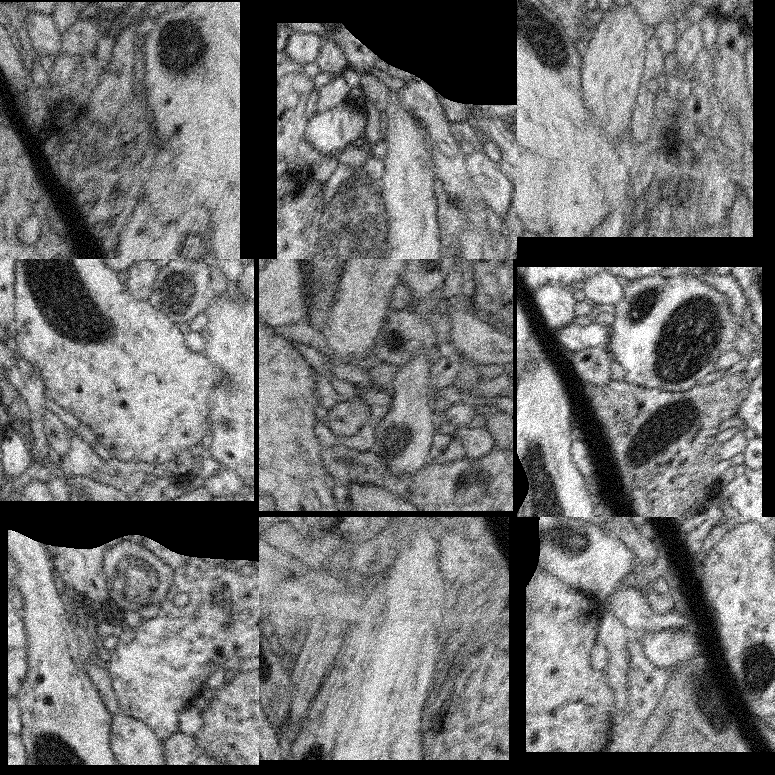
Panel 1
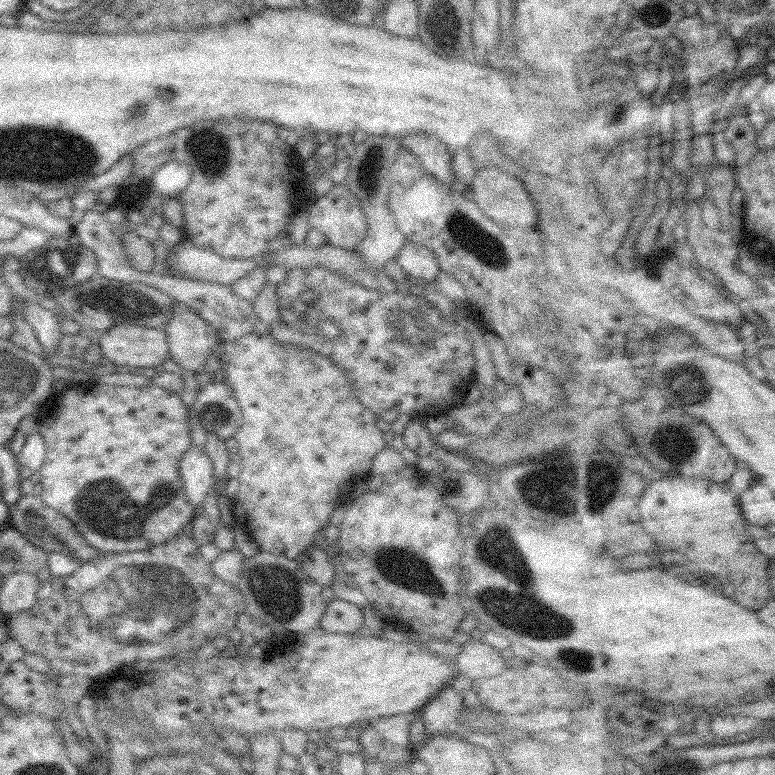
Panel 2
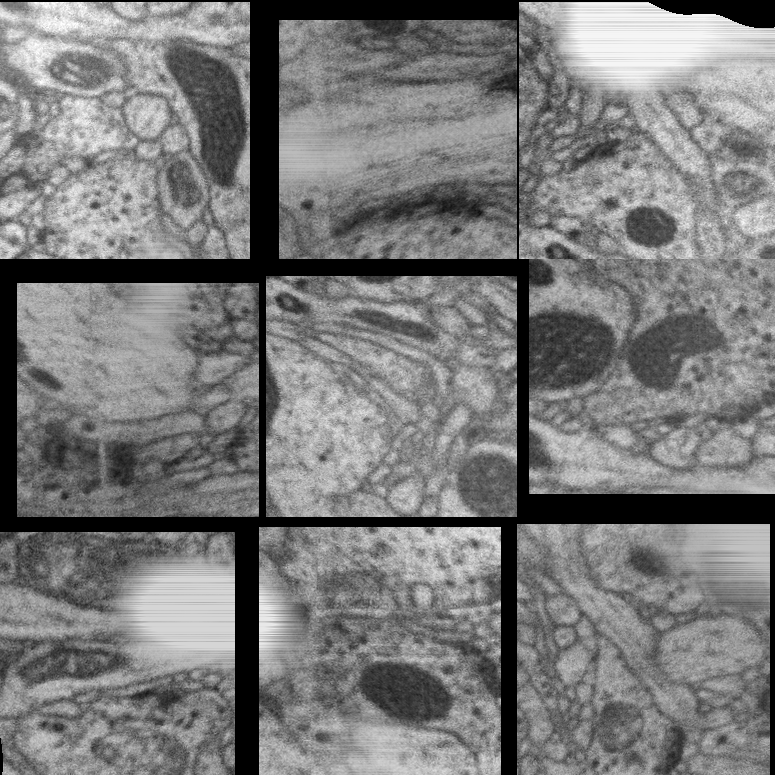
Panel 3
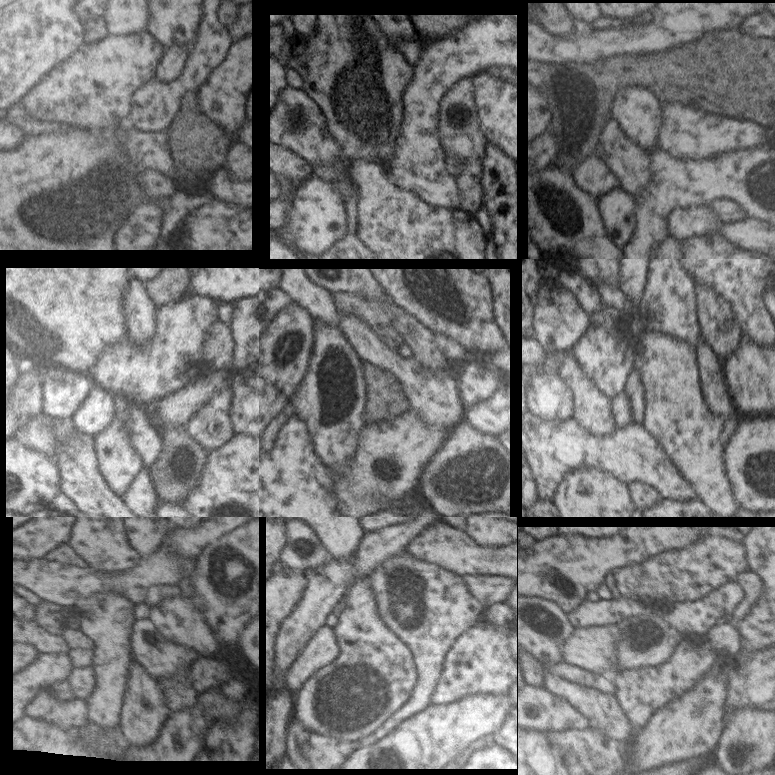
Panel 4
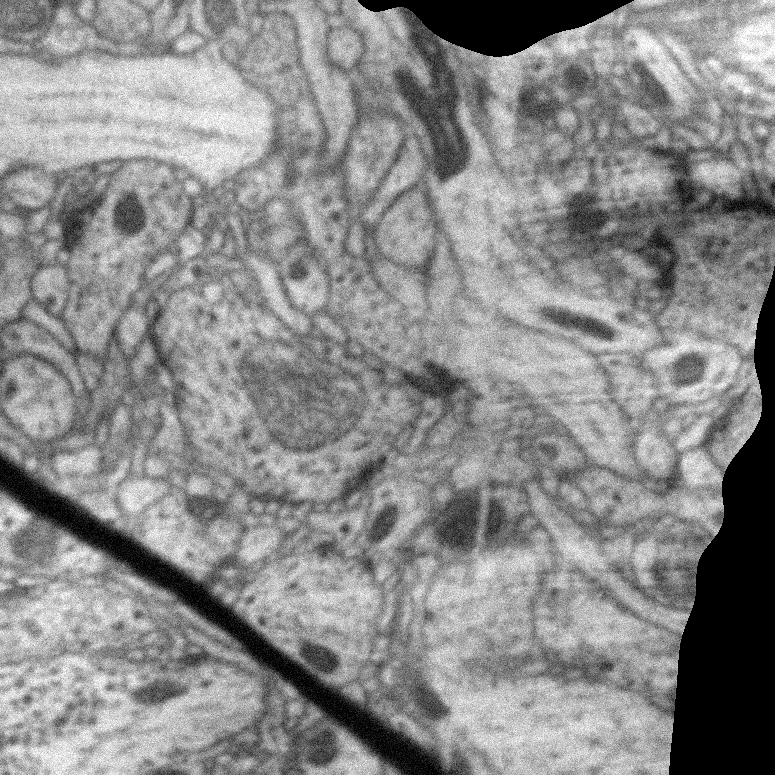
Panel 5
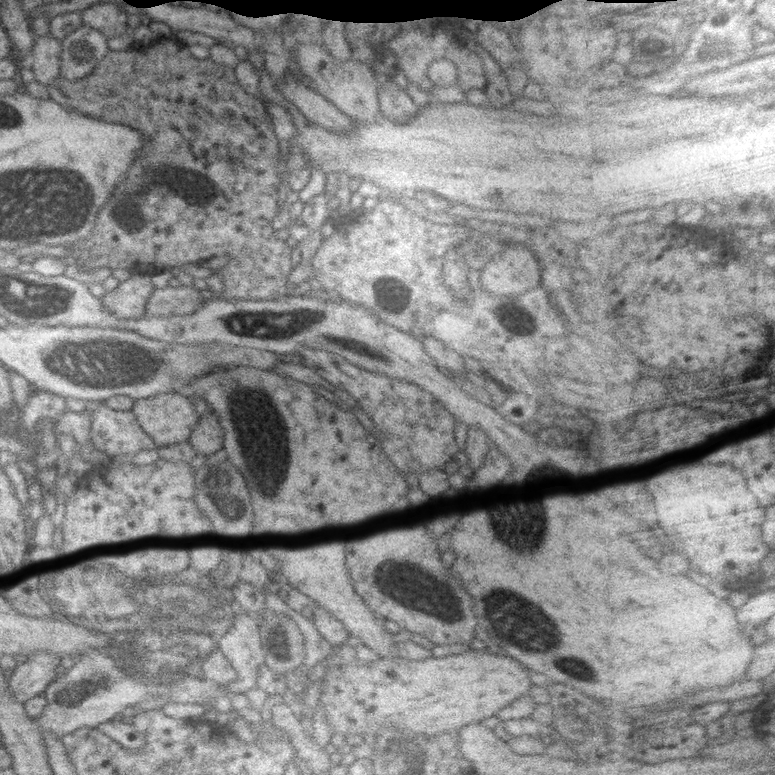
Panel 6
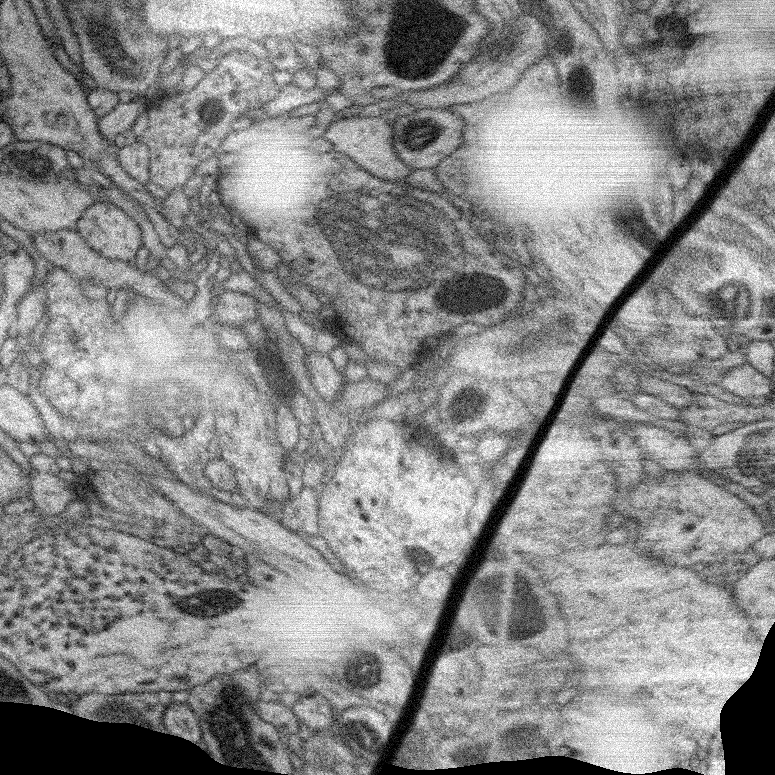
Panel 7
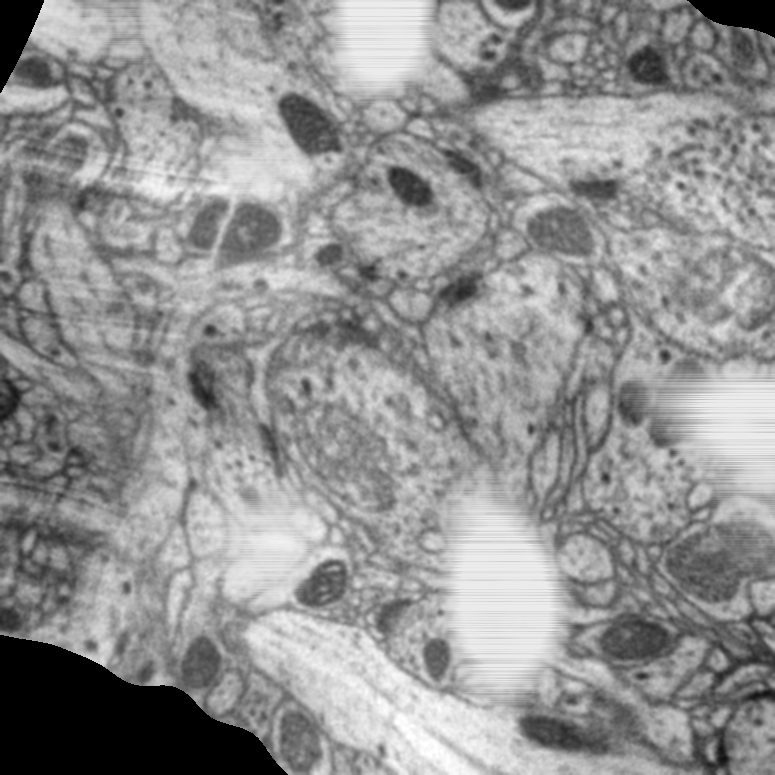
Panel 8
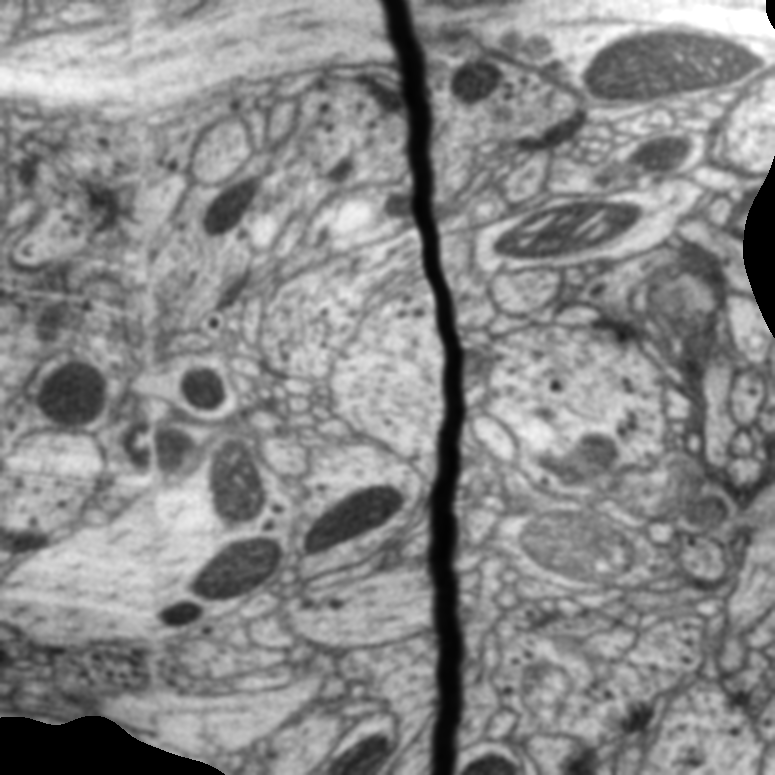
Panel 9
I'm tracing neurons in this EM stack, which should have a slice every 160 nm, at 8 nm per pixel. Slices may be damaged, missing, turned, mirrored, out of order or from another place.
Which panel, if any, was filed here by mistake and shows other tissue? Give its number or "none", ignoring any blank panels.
4

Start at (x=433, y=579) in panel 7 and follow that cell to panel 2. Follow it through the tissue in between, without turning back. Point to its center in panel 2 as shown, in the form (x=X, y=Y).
(x=480, y=660)

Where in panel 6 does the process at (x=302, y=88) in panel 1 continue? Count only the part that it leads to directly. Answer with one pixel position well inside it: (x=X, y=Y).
(x=115, y=433)

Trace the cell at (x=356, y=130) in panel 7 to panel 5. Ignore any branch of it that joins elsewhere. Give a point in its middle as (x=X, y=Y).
(x=272, y=288)

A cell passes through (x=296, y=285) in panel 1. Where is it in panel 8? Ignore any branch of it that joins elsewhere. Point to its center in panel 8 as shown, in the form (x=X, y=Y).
(x=595, y=414)

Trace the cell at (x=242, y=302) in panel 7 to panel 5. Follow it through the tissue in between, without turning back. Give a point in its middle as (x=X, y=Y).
(x=135, y=496)

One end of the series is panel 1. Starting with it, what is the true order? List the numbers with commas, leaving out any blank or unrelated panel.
1, 3, 6, 9, 2, 8, 5, 7

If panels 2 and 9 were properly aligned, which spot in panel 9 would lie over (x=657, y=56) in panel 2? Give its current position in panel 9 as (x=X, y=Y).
(x=45, y=26)

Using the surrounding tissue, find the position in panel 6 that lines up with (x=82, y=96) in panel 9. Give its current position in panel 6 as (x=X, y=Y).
(x=642, y=179)

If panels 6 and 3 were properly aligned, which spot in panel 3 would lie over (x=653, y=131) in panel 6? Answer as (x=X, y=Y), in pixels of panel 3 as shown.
(x=394, y=110)

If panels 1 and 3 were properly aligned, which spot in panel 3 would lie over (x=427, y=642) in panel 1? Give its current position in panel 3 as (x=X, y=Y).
(x=348, y=193)

